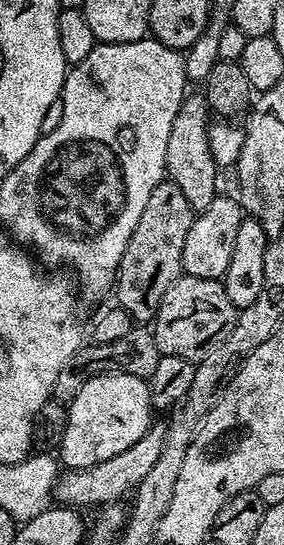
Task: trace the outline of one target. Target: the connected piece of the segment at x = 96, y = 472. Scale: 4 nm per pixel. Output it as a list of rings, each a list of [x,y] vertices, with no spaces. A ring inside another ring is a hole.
[[[155,421],[132,444],[132,448],[124,448],[117,456],[112,456],[100,464],[92,464],[92,468],[80,468],[79,470],[66,470],[59,473],[54,488],[53,497],[59,503],[70,508],[83,508],[82,506],[94,506],[101,508],[109,504],[118,504],[122,497],[133,495],[134,490],[148,476],[148,471],[156,465],[156,459],[160,457],[160,451],[164,448],[164,436],[166,435],[166,422]]]

